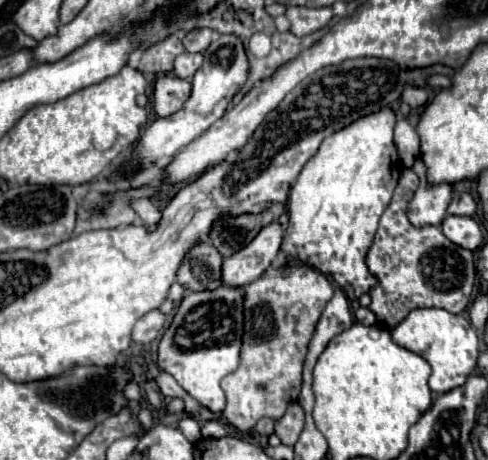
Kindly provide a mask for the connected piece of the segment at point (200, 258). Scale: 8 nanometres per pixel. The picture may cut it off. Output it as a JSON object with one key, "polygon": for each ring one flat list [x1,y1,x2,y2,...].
{"polygon":[[208,242,194,246,176,278,186,290,214,290,222,286,222,254]]}

